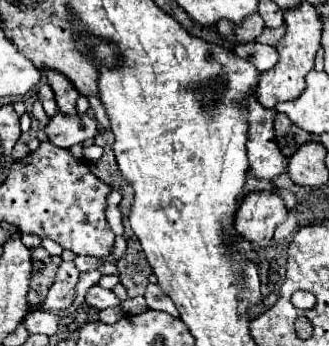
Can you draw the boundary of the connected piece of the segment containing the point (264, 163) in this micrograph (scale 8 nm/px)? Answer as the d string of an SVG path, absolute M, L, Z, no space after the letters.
M255 95L247 99L249 107L249 133L247 133L247 157L249 169L257 179L273 181L287 169L287 157L279 151L273 135L275 111L257 103Z

